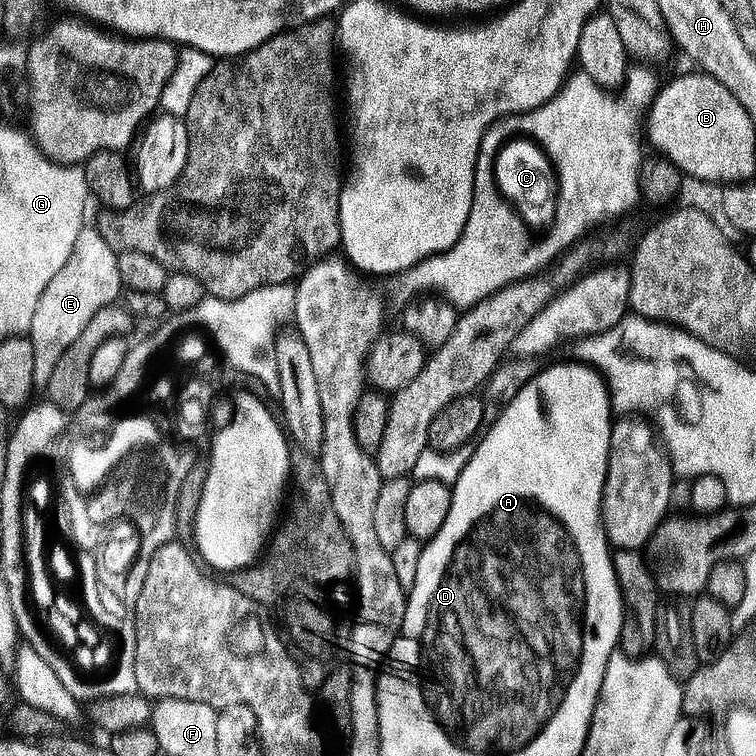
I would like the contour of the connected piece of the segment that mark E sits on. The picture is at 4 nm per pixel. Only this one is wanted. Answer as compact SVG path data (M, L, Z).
M85 230L78 238L74 254L66 266L62 266L62 270L54 274L50 286L46 286L31 323L28 338L36 353L37 381L47 384L64 353L82 337L84 331L93 327L96 315L103 308L115 305L120 300L120 292L120 256L110 247L103 231Z

